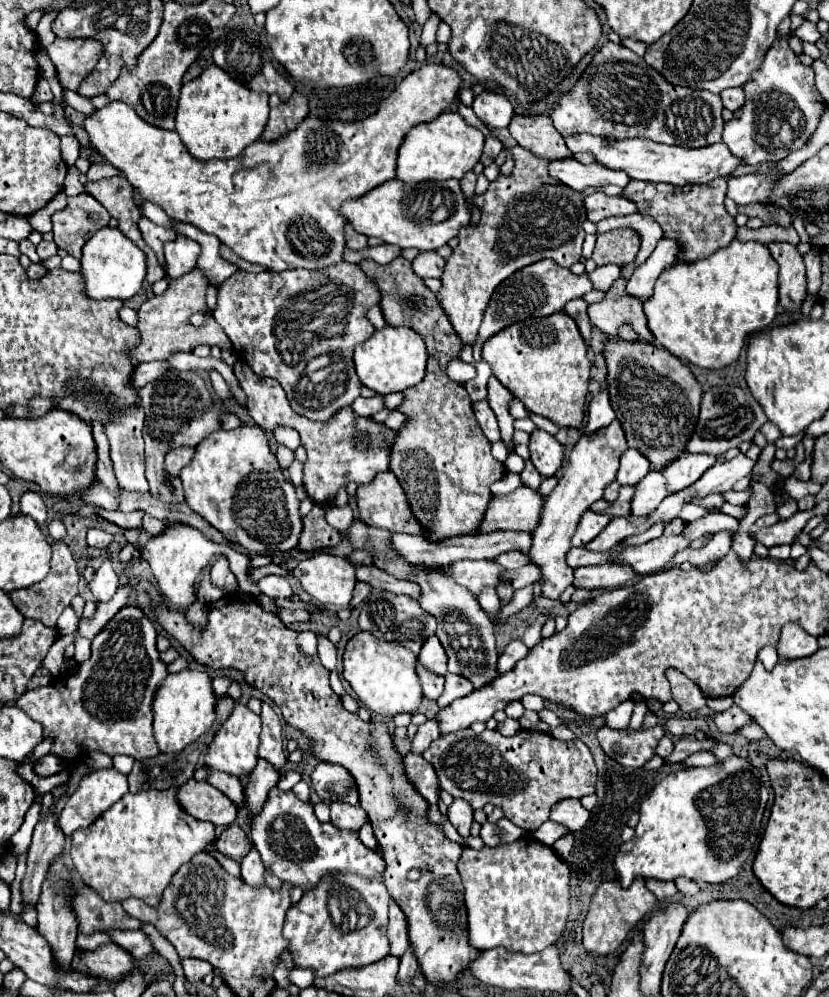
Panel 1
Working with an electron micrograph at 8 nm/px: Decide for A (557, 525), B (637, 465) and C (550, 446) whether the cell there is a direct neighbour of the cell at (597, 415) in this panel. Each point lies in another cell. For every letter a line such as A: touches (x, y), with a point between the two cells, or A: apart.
A: touches (598, 429)
B: apart
C: apart

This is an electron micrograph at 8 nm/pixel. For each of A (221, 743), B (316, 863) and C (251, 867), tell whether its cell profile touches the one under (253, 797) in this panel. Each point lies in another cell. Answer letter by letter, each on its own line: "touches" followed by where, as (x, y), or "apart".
A: touches (253, 768)
B: touches (265, 801)
C: apart

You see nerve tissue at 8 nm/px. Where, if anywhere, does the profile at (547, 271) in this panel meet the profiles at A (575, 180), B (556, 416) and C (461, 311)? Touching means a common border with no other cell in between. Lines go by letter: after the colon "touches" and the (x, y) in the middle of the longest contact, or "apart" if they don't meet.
A: apart
B: touches (494, 335)
C: touches (506, 278)

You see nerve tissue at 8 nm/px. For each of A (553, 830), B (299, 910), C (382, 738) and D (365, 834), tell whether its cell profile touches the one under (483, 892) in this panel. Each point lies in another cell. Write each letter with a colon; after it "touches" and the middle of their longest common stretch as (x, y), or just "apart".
A: touches (540, 842)
B: apart
C: touches (464, 902)
D: apart

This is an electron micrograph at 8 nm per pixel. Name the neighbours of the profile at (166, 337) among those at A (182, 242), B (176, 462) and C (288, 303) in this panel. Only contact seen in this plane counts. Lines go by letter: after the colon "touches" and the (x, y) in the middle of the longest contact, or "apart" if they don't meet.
A: touches (183, 274)
B: apart
C: touches (222, 330)

